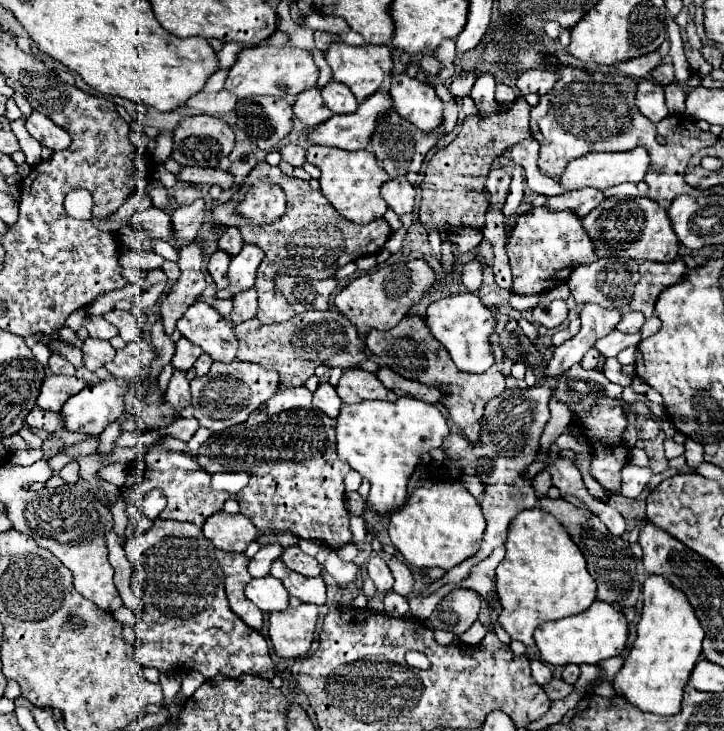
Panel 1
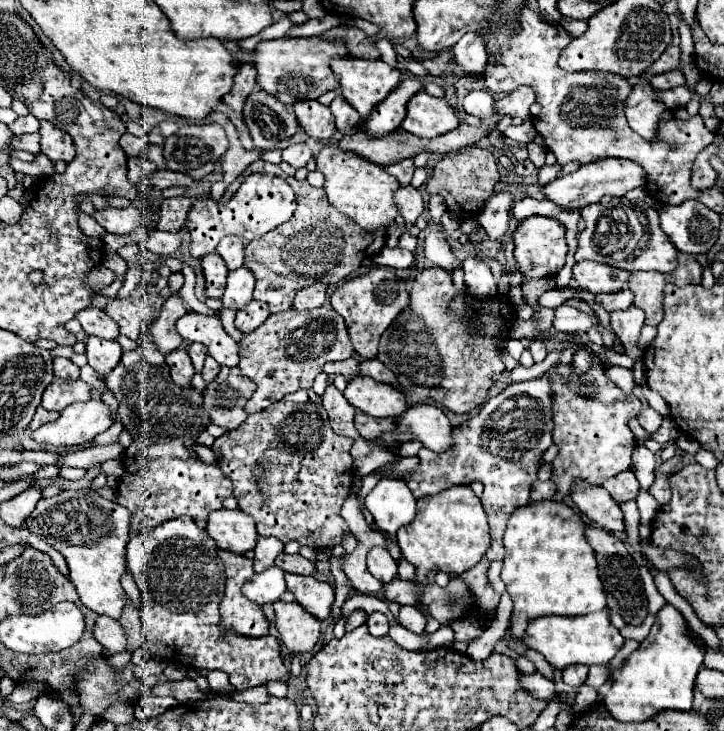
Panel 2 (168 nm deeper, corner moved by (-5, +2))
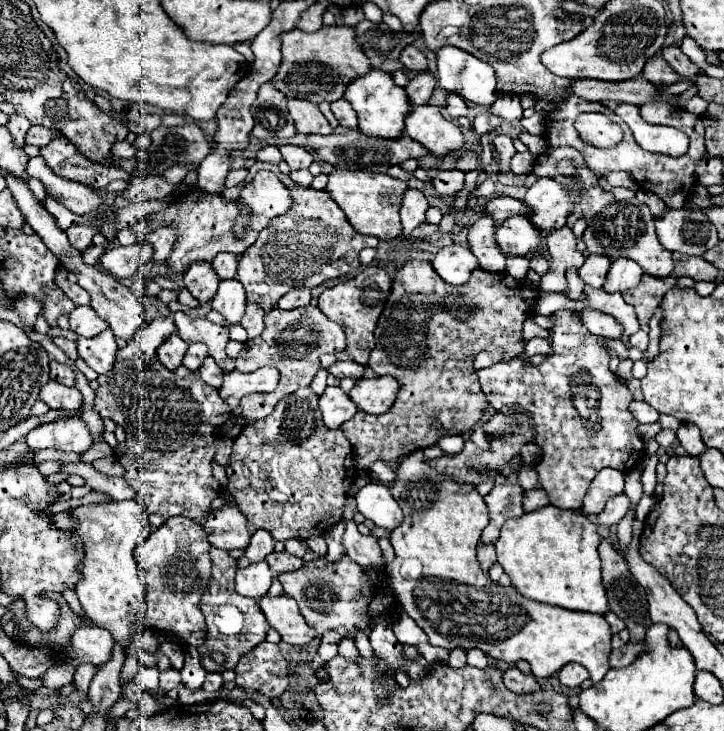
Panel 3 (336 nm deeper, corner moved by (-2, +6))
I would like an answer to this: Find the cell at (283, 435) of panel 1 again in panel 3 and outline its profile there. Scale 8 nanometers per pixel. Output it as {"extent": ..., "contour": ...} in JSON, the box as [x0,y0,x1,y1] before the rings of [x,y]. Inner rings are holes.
{"extent":[226,389,356,541],"contour":[[[298,389],[292,395],[278,401],[274,411],[248,427],[234,439],[234,459],[226,467],[228,493],[236,497],[238,509],[246,515],[248,523],[256,529],[272,533],[274,541],[308,539],[312,535],[324,535],[332,525],[342,521],[344,503],[348,491],[356,479],[356,467],[352,449],[342,429],[328,429],[318,409],[318,395],[310,389]]]}

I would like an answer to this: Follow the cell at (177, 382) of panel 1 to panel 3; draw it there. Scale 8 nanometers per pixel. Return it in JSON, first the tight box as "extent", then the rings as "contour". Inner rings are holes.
{"extent":[156,333,188,371],"contour":[[[172,333],[172,335],[158,347],[156,355],[158,355],[158,361],[160,361],[164,367],[168,367],[170,371],[174,371],[178,365],[182,365],[182,357],[184,357],[186,349],[188,349],[188,343],[182,341],[182,339],[178,337],[178,333]]]}

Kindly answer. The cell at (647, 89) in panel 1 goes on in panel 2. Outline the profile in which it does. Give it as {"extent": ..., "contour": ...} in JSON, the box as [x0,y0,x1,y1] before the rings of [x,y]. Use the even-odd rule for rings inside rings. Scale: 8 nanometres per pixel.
{"extent":[625,75,667,139],"contour":[[[639,75],[637,85],[633,87],[627,105],[625,105],[625,115],[633,131],[637,131],[645,139],[655,137],[655,127],[661,115],[667,111],[663,101],[655,99],[655,89],[651,87],[649,79],[645,75]]]}

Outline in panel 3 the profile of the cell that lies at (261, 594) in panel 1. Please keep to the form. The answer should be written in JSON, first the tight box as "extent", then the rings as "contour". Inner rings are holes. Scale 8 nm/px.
{"extent":[236,561,272,599],"contour":[[[266,561],[252,563],[246,569],[236,571],[236,593],[252,599],[260,599],[268,593],[272,583],[272,573]]]}

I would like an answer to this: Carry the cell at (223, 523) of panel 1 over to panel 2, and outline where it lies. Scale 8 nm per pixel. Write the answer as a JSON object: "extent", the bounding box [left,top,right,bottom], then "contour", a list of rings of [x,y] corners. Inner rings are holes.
{"extent":[205,509,257,555],"contour":[[[241,509],[213,511],[209,515],[205,529],[209,537],[215,539],[219,549],[227,549],[239,555],[247,553],[249,549],[255,549],[255,541],[257,541],[255,521]]]}

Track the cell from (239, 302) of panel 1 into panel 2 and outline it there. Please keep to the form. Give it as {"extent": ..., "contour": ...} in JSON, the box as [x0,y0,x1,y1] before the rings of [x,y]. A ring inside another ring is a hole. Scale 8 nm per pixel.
{"extent":[235,301,269,333],"contour":[[[249,301],[243,309],[237,311],[235,327],[243,333],[249,333],[249,331],[257,329],[267,317],[269,317],[269,309],[263,301]]]}

